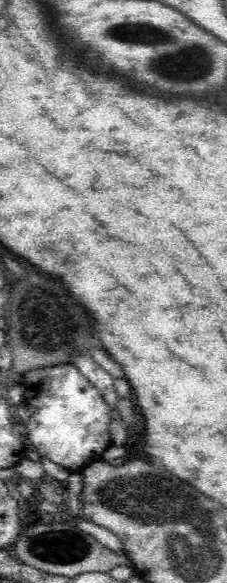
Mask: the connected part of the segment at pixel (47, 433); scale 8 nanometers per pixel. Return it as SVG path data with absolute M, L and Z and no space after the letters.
M72 363L34 368L22 376L25 398L24 404L32 416L26 423L30 442L41 456L60 464L70 473L82 472L84 467L100 461L111 443L110 407L104 401L101 392L80 373Z

